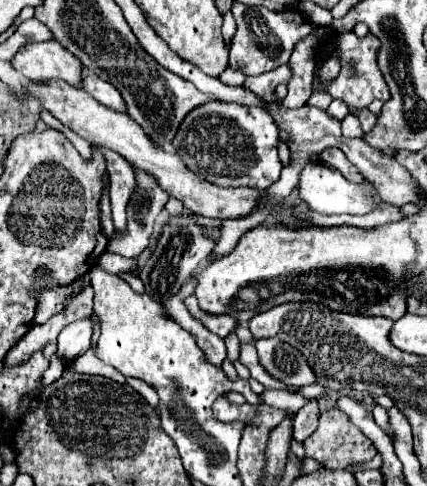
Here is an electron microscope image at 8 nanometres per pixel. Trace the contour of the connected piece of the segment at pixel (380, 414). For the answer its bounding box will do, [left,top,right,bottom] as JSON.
[372,404,394,438]

